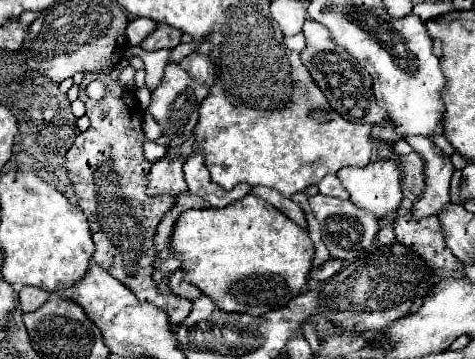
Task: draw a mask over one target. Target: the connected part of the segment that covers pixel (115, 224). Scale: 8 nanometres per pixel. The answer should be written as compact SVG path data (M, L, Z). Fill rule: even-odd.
M86 73L80 83L80 99L86 105L86 115L90 119L88 131L76 137L74 145L66 153L66 169L72 181L74 193L80 201L90 201L92 215L88 217L92 241L96 245L94 261L106 269L112 277L122 281L142 303L152 303L162 309L172 323L180 323L190 313L190 301L174 293L160 293L152 281L154 273L154 233L162 217L174 207L176 199L172 195L150 197L146 193L146 175L152 163L142 155L144 135L144 111L132 91L124 89L118 81L112 81L108 73ZM92 79L102 79L110 89L102 101L92 101L86 95L86 85Z

